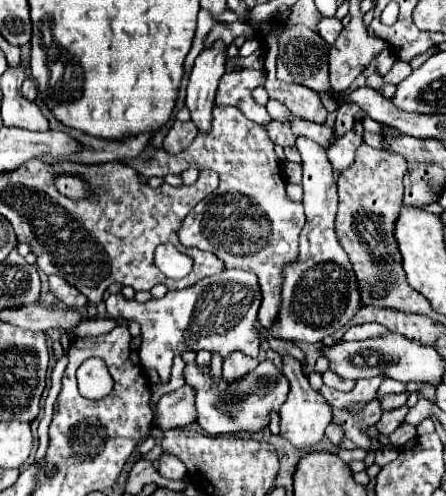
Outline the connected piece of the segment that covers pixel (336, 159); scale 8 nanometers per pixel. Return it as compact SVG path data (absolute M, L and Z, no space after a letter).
M348 131L328 149L328 159L330 159L336 175L340 175L342 169L346 169L346 167L350 167L350 163L354 163L354 153L360 145L362 145L362 137L358 137L354 131Z

